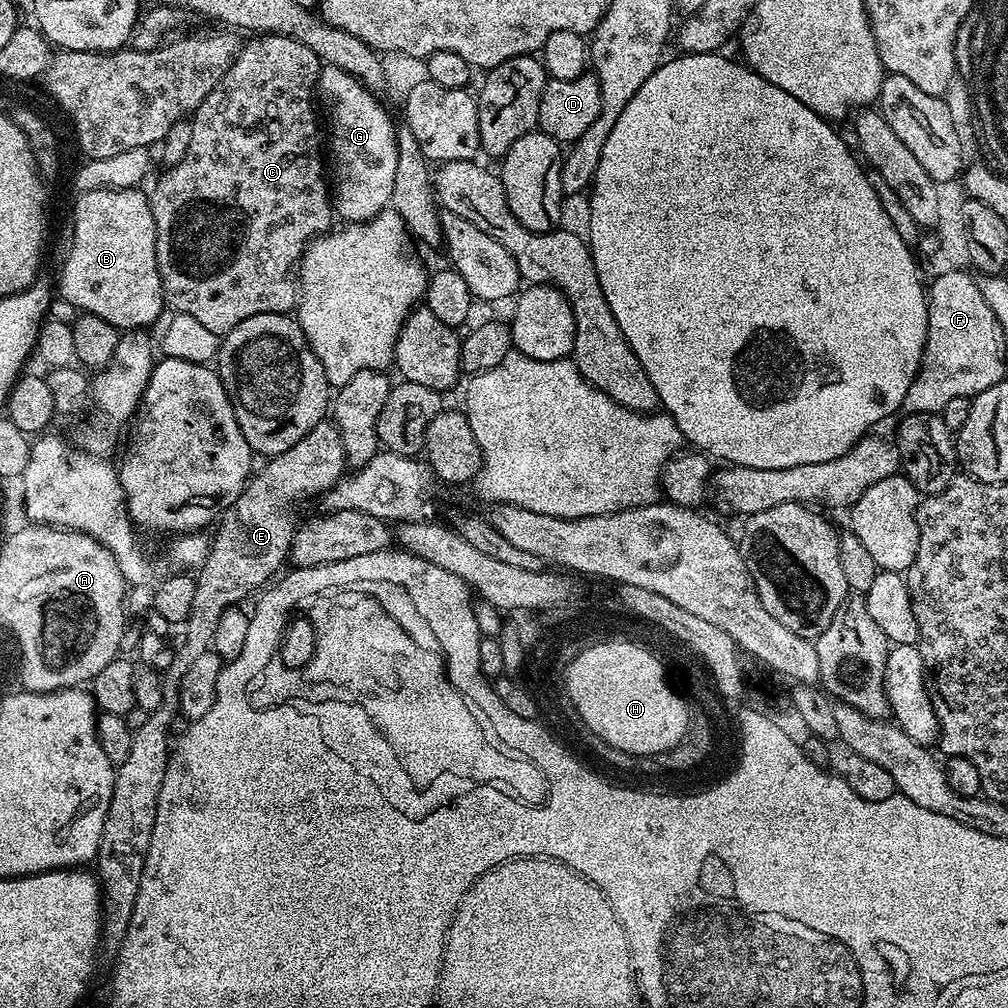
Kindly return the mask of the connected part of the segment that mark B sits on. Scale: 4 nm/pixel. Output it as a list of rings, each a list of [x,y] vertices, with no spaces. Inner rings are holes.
[[[139,187],[133,188],[106,188],[100,190],[93,190],[90,194],[82,194],[81,196],[75,197],[74,203],[76,205],[72,208],[72,245],[68,248],[68,257],[64,260],[64,265],[60,268],[60,284],[58,280],[58,296],[62,299],[65,299],[66,302],[72,303],[77,310],[81,313],[87,314],[89,316],[97,316],[106,321],[110,326],[119,328],[121,330],[148,330],[148,327],[155,322],[156,319],[160,316],[160,311],[165,311],[166,305],[164,303],[164,287],[160,281],[160,275],[158,274],[158,258],[156,257],[156,227],[154,226],[154,214],[152,213],[152,202],[147,191],[142,191]]]

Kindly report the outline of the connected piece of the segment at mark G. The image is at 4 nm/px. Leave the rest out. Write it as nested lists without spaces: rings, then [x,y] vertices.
[[[321,67],[320,79],[318,81],[318,92],[324,95],[324,112],[328,115],[328,132],[326,128],[326,144],[332,147],[332,164],[336,167],[336,184],[334,180],[334,212],[337,217],[341,216],[341,221],[351,222],[353,224],[362,224],[366,220],[372,220],[379,212],[385,211],[391,205],[392,191],[394,190],[394,170],[398,167],[398,150],[396,149],[396,129],[397,125],[392,124],[392,116],[375,100],[373,89],[365,88],[359,80],[353,80],[342,70],[337,68]]]

